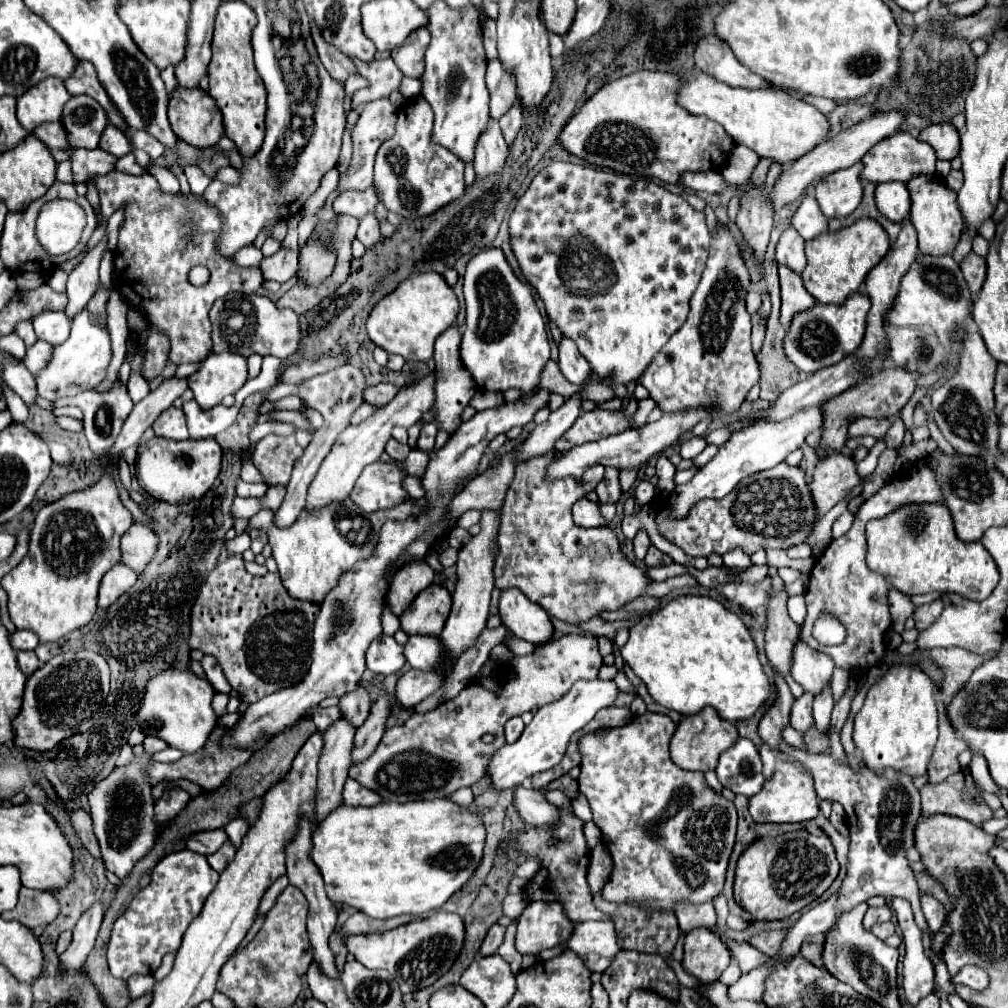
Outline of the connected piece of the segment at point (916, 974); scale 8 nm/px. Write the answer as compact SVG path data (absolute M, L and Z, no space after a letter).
M894 898L892 908L896 912L898 926L906 944L906 956L904 956L904 968L902 968L904 992L908 1002L916 1006L920 998L924 998L926 994L934 990L934 968L924 954L922 932L914 924L910 902L902 898Z

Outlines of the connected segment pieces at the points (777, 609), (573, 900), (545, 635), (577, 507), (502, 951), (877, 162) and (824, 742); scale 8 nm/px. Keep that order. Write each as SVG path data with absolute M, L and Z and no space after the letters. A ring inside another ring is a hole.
M774 576L772 592L768 604L768 630L766 630L766 656L774 672L788 676L790 674L790 656L794 654L794 644L800 640L800 626L788 616L784 592L784 582Z
M560 810L560 822L556 828L528 828L522 836L518 836L518 848L522 852L528 852L532 856L540 858L540 872L530 880L526 886L526 898L528 900L542 900L542 902L560 902L564 904L566 916L574 922L584 920L606 920L600 910L592 906L592 894L586 882L586 870L588 870L588 848L582 834L582 820L568 814L566 810ZM550 836L558 838L556 846L548 846Z
M508 588L502 590L500 596L500 618L504 626L518 638L532 642L532 644L548 644L554 638L554 626L546 610L538 604L524 600L526 596L516 590Z
M580 498L574 506L572 506L572 516L574 516L574 522L582 528L596 528L596 526L602 526L606 524L600 516L600 508L598 504L586 500L586 498Z
M510 924L510 926L506 928L506 936L504 936L502 946L498 948L498 954L500 954L500 956L510 964L510 968L512 968L512 972L514 972L514 976L516 976L516 974L520 972L522 954L516 950L514 940L516 940L516 924Z
M898 132L882 142L878 142L870 152L866 152L866 156L862 158L862 164L864 164L864 170L860 174L862 180L870 180L870 182L908 182L910 178L918 176L918 174L934 174L934 164L936 164L936 156L934 156L934 148L930 148L930 144L926 142L920 142L918 138L910 136L908 132ZM912 154L916 160L914 164L908 164L906 162L906 156Z
M812 728L804 734L804 742L812 754L828 754L828 734L822 736L816 728Z

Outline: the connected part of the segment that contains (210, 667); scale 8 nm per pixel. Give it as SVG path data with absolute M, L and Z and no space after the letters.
M204 656L200 664L202 664L204 672L206 672L206 678L208 678L220 692L230 692L230 686L228 686L228 682L226 682L226 678L224 678L224 674L222 674L222 670L218 668L218 664L216 664L214 658Z

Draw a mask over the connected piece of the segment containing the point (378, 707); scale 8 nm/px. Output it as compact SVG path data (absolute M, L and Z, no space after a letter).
M380 696L376 700L376 704L372 706L366 724L360 726L356 736L354 736L352 764L360 764L362 760L366 760L376 750L376 746L384 734L384 722L386 722L388 710L390 710L390 698Z

